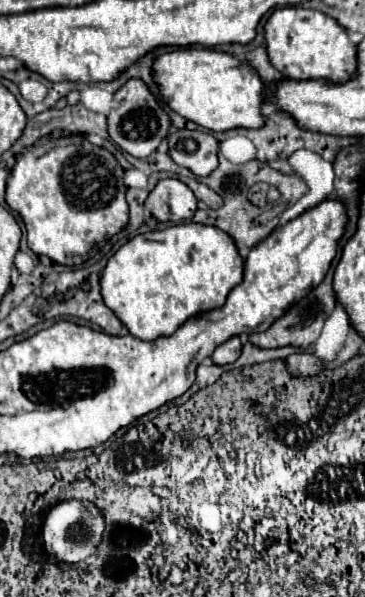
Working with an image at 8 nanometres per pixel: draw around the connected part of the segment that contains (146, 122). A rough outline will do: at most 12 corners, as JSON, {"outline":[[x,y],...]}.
{"outline":[[126,82],[108,114],[110,138],[150,156],[172,124],[148,84]]}

